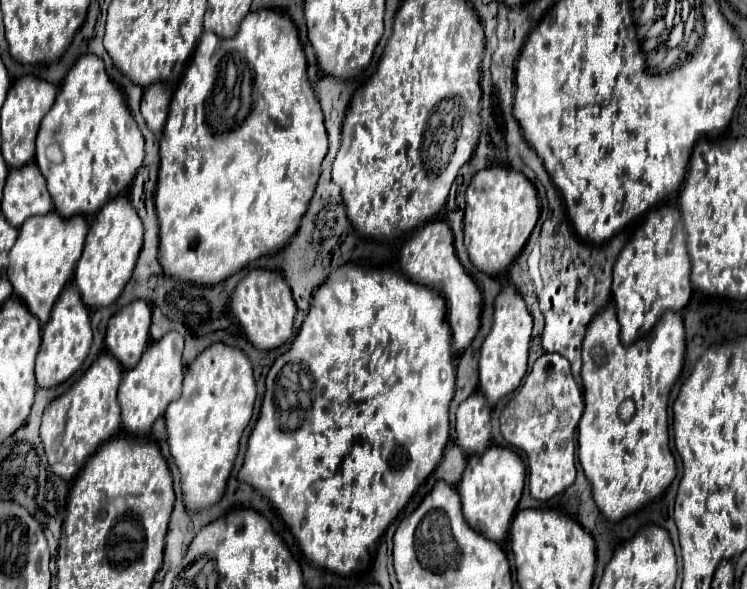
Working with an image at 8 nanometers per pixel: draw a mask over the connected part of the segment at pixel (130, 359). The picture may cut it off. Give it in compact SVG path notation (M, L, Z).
M138 299L128 307L122 307L108 321L106 349L122 363L124 369L134 367L148 345L152 307Z

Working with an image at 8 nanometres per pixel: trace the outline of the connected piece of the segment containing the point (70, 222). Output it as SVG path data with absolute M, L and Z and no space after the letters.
M50 211L48 215L34 215L32 219L26 219L18 231L18 241L9 253L10 265L6 274L14 287L14 293L24 299L24 303L28 303L28 309L40 319L40 323L46 323L56 295L60 295L64 283L68 283L68 279L74 275L80 251L84 249L88 223L82 215L64 219L60 213Z

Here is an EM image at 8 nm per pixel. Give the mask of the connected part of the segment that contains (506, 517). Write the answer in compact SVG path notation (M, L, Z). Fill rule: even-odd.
M490 445L482 455L470 455L466 469L462 473L462 481L458 485L466 523L480 535L492 541L502 541L502 537L508 535L510 519L522 497L522 489L524 489L524 463L514 451Z

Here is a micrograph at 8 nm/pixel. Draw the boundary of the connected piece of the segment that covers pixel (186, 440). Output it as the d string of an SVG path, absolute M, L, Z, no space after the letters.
M222 341L206 347L186 369L184 387L176 401L172 401L166 409L166 429L168 429L168 445L174 457L174 463L182 475L182 491L184 503L190 511L200 511L220 501L226 489L226 479L234 467L234 459L238 453L238 441L242 431L250 423L252 409L256 401L256 385L252 377L252 363L244 351L238 347L230 347Z

